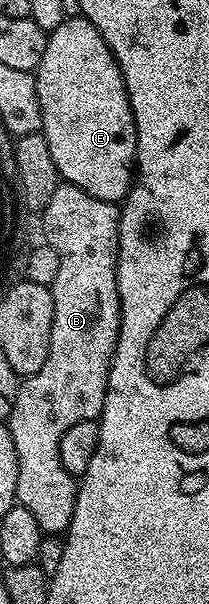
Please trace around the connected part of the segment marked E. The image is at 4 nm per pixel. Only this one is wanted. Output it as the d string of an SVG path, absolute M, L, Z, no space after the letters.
M68 16L60 24L60 28L56 28L47 33L44 60L40 60L36 71L36 92L40 96L40 112L42 113L42 129L40 132L48 140L48 152L52 152L52 164L56 164L59 179L63 183L88 192L88 196L96 196L96 200L100 200L101 202L121 203L125 199L128 191L130 191L130 187L136 177L135 166L138 157L138 133L136 132L136 124L134 123L132 108L128 100L126 85L122 79L120 68L114 59L114 53L108 48L104 36L100 36L98 29L87 18Z

